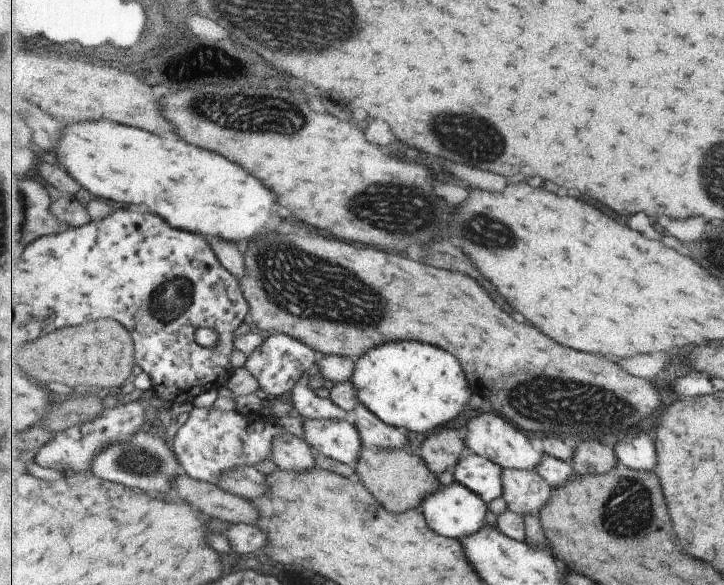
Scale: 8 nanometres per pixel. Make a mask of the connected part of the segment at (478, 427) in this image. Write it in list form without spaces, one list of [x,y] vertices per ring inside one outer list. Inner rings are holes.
[[[480,413],[478,417],[469,419],[462,433],[465,436],[468,452],[488,457],[504,470],[517,468],[525,471],[538,471],[538,463],[542,460],[543,454],[539,444],[529,440],[525,432],[521,432],[501,414]]]

